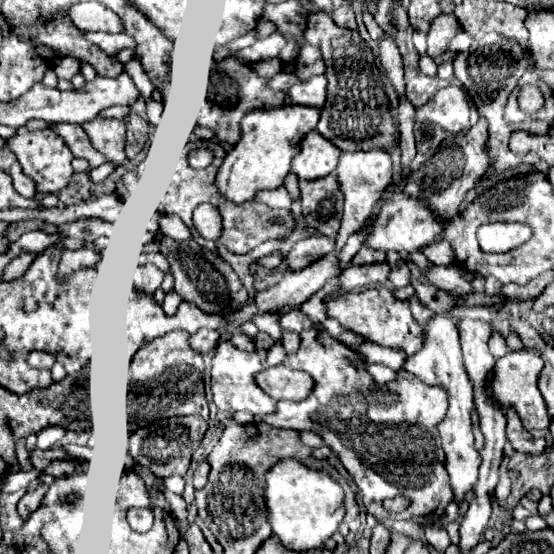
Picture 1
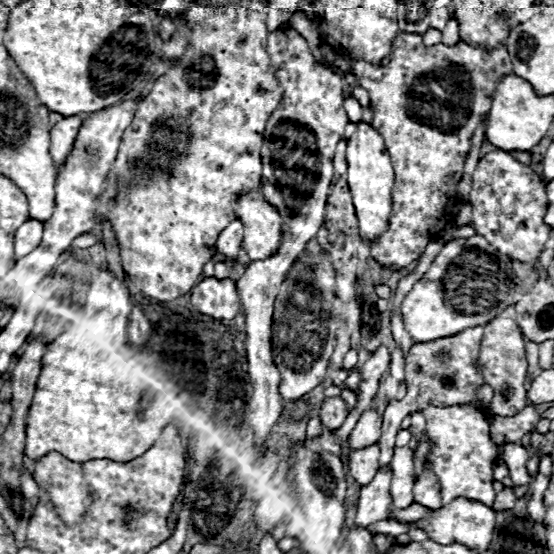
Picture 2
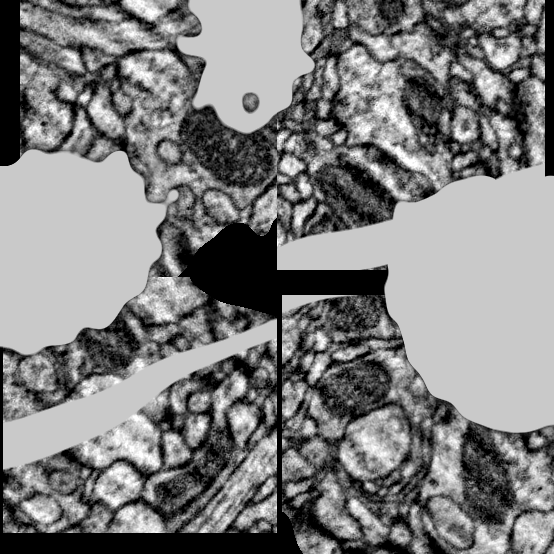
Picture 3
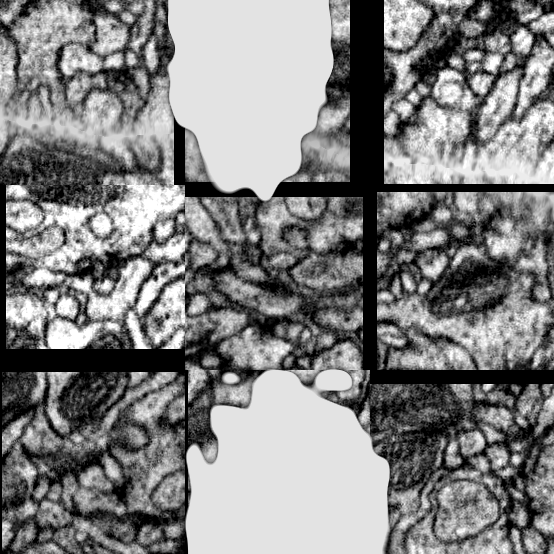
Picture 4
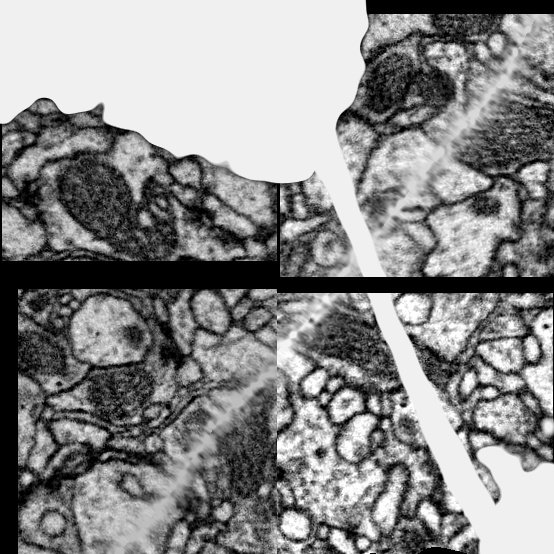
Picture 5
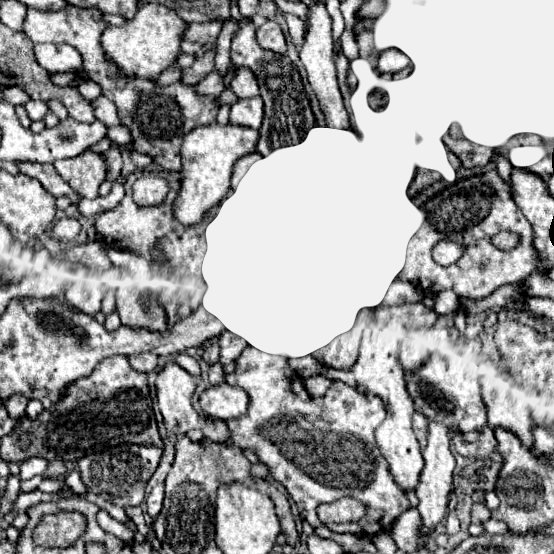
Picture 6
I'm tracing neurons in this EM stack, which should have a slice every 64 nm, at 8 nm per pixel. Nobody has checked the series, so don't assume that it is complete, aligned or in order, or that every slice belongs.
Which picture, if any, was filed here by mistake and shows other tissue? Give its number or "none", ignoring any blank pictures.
2

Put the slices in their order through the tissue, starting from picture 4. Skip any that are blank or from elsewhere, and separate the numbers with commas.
4, 3, 6, 1, 5

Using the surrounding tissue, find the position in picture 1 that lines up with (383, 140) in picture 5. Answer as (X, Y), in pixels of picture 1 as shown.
(391, 195)

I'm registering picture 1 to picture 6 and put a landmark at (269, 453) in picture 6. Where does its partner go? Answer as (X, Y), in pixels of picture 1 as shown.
(331, 439)

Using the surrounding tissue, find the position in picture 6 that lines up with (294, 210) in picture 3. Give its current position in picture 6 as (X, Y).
(68, 482)

